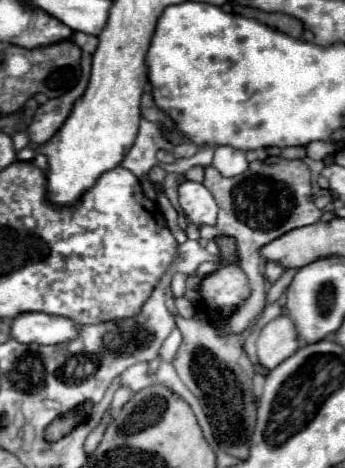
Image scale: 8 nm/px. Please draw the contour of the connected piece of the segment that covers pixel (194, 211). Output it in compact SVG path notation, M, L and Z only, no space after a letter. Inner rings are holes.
M193 181L181 183L179 185L179 205L189 215L195 227L215 225L217 203L213 195L201 183L193 183Z

